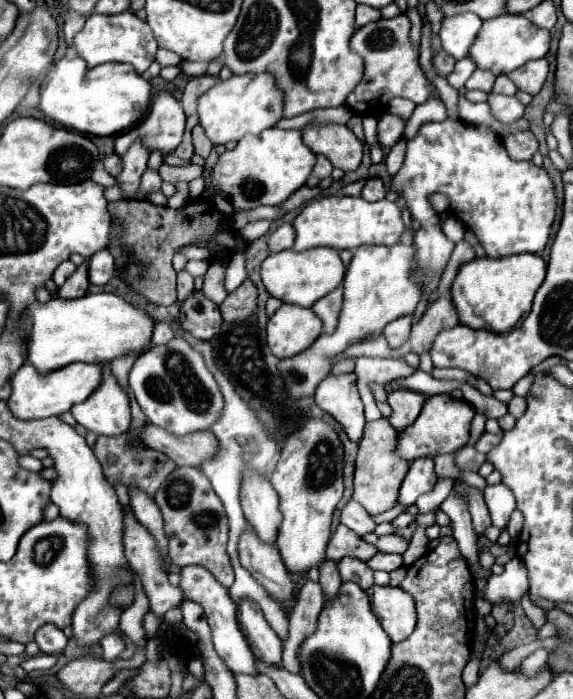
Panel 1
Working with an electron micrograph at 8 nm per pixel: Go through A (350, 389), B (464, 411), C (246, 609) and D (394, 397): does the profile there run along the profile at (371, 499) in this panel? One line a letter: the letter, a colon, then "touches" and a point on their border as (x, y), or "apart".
A: touches (363, 431)
B: touches (397, 452)
C: apart
D: touches (391, 426)

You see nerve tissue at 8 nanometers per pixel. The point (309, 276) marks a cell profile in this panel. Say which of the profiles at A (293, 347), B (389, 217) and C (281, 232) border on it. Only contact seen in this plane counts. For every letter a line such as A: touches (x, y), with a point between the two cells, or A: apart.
A: touches (297, 304)
B: touches (316, 247)
C: touches (281, 250)

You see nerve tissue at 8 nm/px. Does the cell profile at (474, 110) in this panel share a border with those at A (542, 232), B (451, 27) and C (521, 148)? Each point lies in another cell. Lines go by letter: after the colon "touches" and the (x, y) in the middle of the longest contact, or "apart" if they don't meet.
A: touches (484, 124)
B: apart
C: touches (514, 131)

